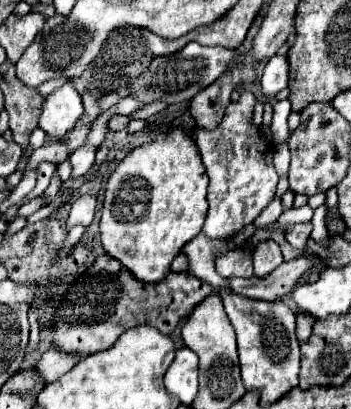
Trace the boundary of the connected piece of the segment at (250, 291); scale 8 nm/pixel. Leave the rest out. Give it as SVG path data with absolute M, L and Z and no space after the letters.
M298 257L292 261L284 261L278 269L274 269L266 277L250 277L250 279L232 277L230 285L232 285L234 293L242 293L244 297L250 297L250 299L266 299L266 301L280 299L282 295L292 291L292 287L298 283L298 279L312 265L314 265L314 259Z

